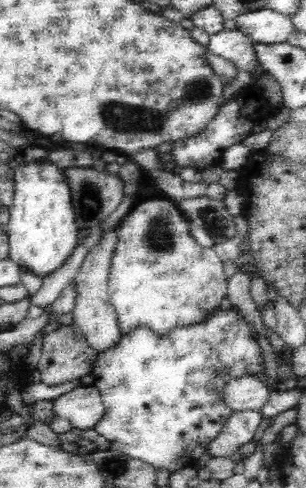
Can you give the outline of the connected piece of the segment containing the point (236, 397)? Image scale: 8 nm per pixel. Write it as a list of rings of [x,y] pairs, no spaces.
[[[237,377],[225,385],[222,399],[225,404],[237,411],[259,410],[273,391],[257,377]]]

